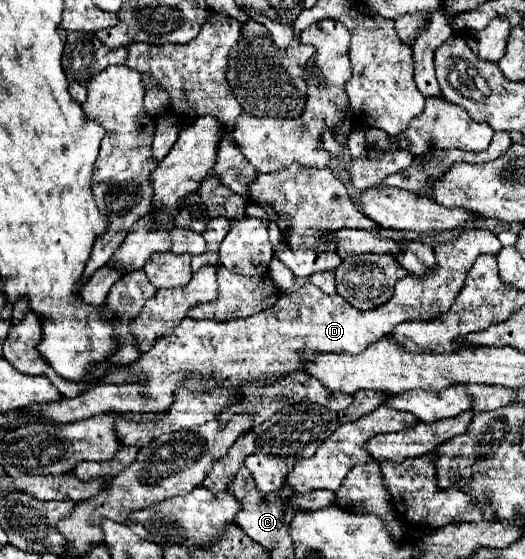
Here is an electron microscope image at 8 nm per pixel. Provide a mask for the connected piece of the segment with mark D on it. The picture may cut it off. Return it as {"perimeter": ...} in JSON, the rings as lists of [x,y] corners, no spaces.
{"perimeter":[[[468,229],[458,239],[444,243],[444,245],[438,245],[434,249],[438,267],[432,269],[426,279],[418,279],[416,275],[404,277],[402,281],[396,283],[394,297],[374,311],[358,311],[340,295],[326,295],[318,287],[314,287],[312,283],[306,283],[290,295],[280,295],[278,303],[272,309],[262,311],[258,315],[252,315],[248,319],[234,319],[234,321],[218,323],[218,321],[194,321],[194,319],[186,317],[174,329],[174,335],[158,339],[156,345],[148,353],[142,355],[140,361],[132,363],[134,371],[146,371],[148,373],[146,385],[138,385],[138,383],[104,385],[104,383],[100,383],[100,385],[94,385],[92,389],[80,393],[74,399],[60,399],[60,401],[52,401],[52,403],[34,403],[34,405],[24,407],[22,411],[46,417],[48,421],[54,421],[54,423],[66,425],[66,423],[76,423],[76,421],[100,415],[100,413],[130,413],[130,411],[160,413],[160,411],[166,411],[174,401],[172,395],[176,393],[176,387],[180,387],[180,385],[184,385],[190,391],[208,391],[208,389],[216,389],[216,387],[240,389],[244,385],[256,385],[256,387],[272,385],[272,383],[280,381],[282,377],[302,369],[300,359],[310,359],[310,357],[314,359],[316,353],[346,353],[346,351],[362,353],[370,343],[392,335],[392,331],[398,323],[438,319],[438,315],[444,315],[446,311],[450,311],[450,305],[454,303],[454,297],[462,289],[466,273],[474,265],[476,257],[482,253],[498,255],[500,249],[502,249],[502,243],[498,241],[498,237],[494,233],[484,231],[484,229]]]}

